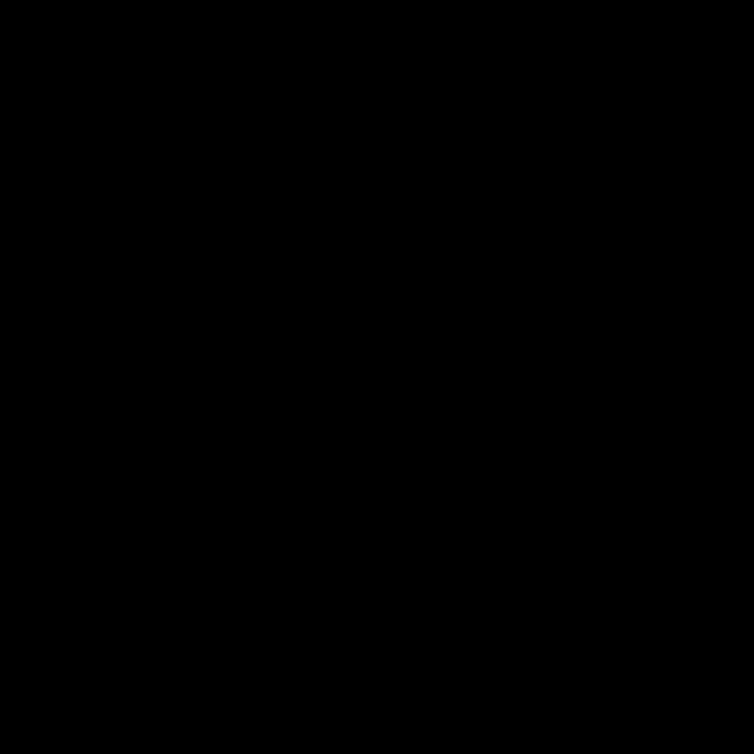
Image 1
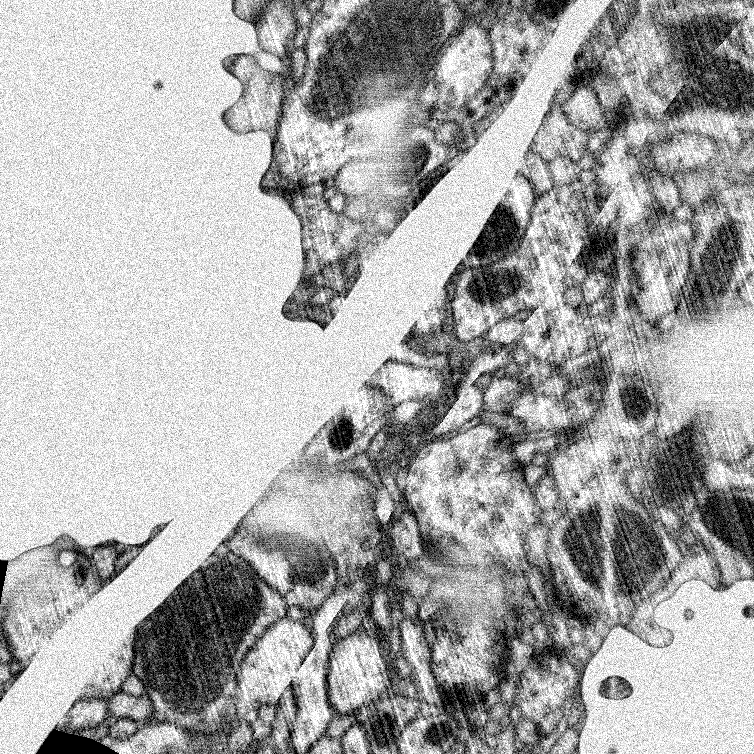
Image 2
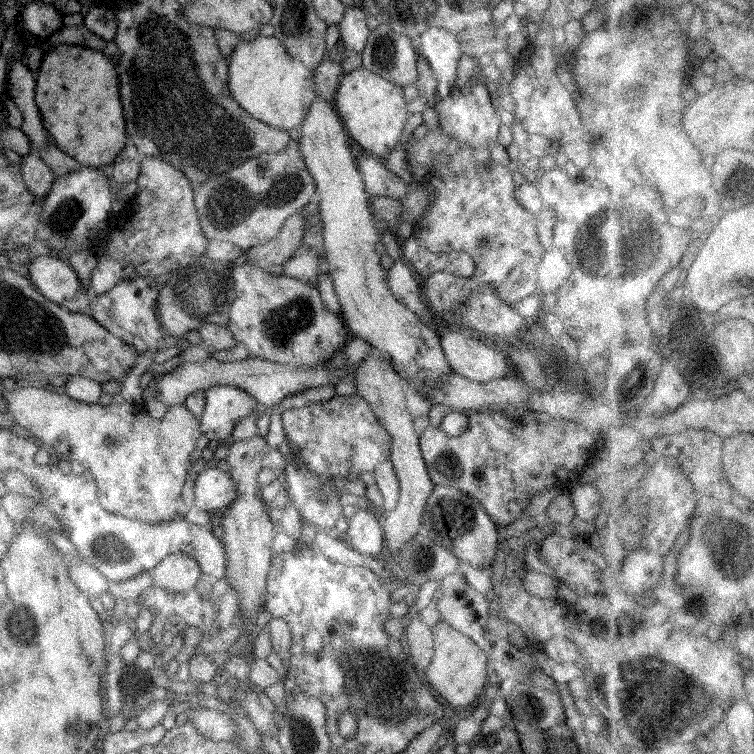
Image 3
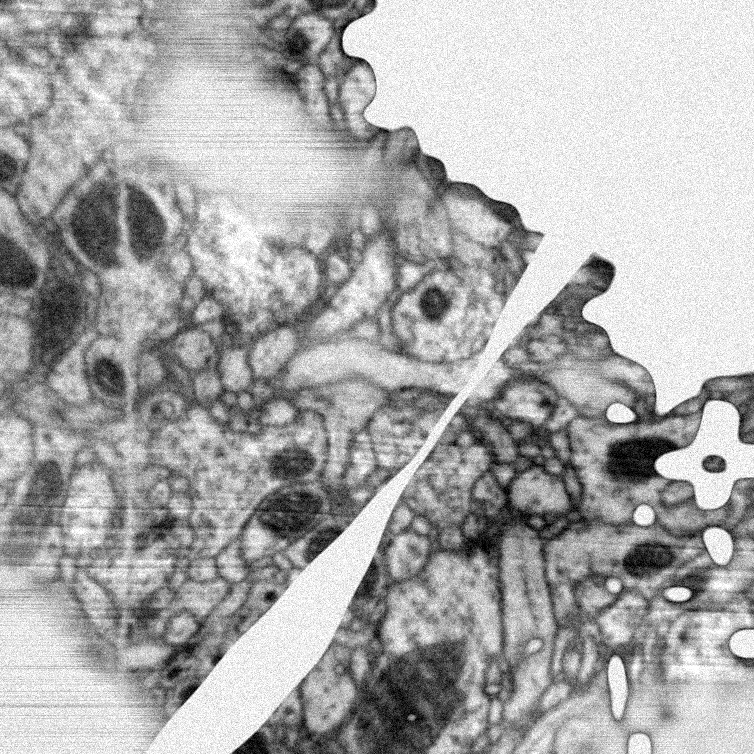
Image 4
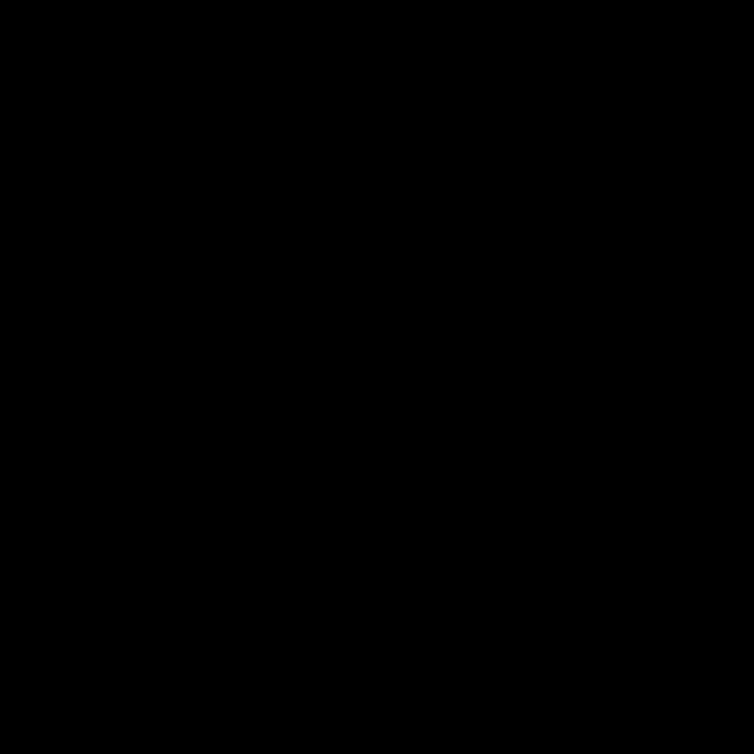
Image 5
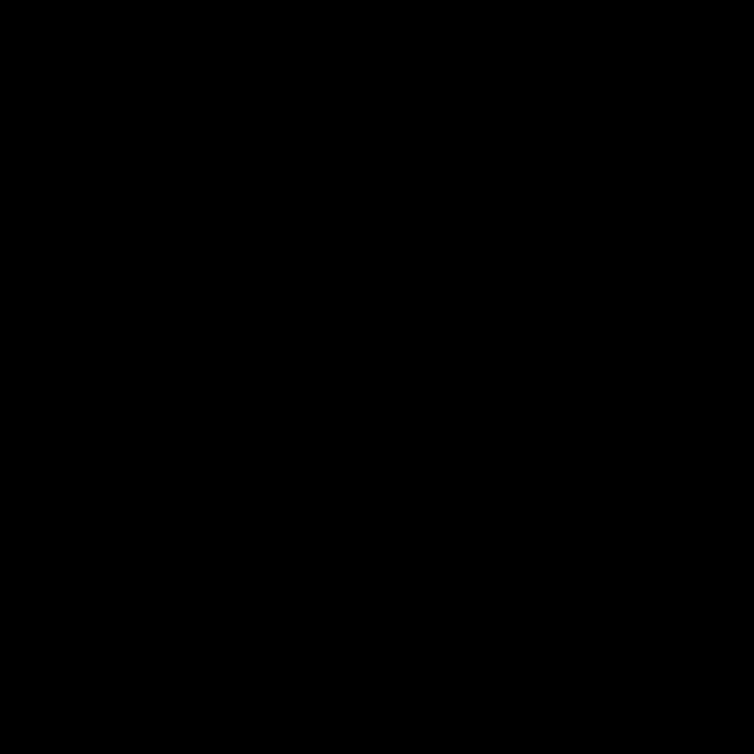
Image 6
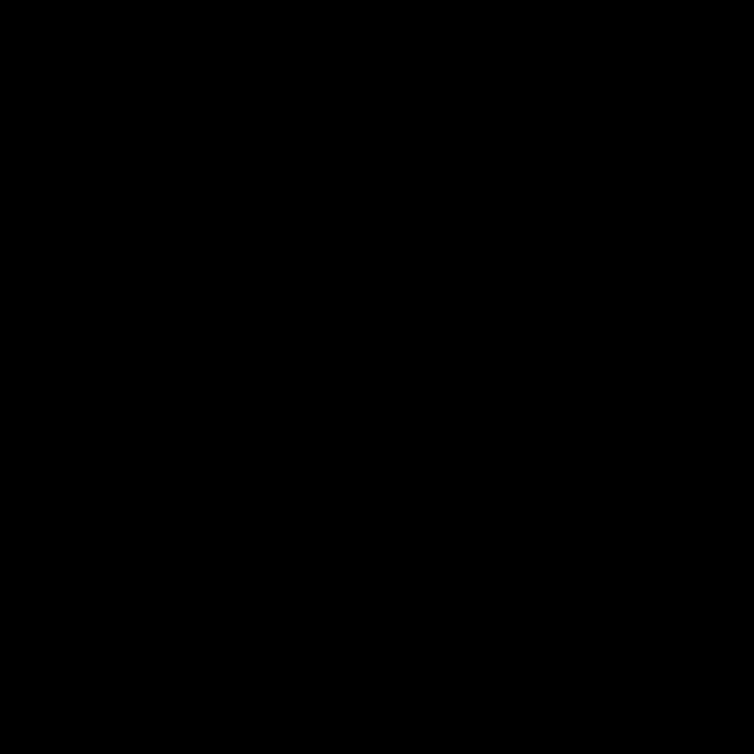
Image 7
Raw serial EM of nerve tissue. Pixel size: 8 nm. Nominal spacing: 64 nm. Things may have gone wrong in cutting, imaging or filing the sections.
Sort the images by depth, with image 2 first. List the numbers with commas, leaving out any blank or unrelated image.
2, 4, 3

